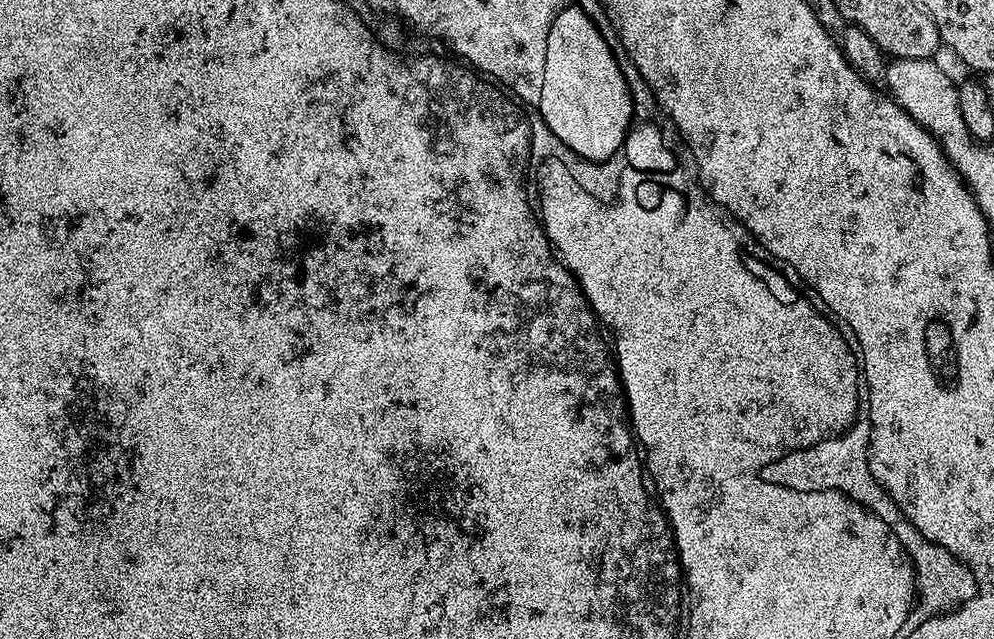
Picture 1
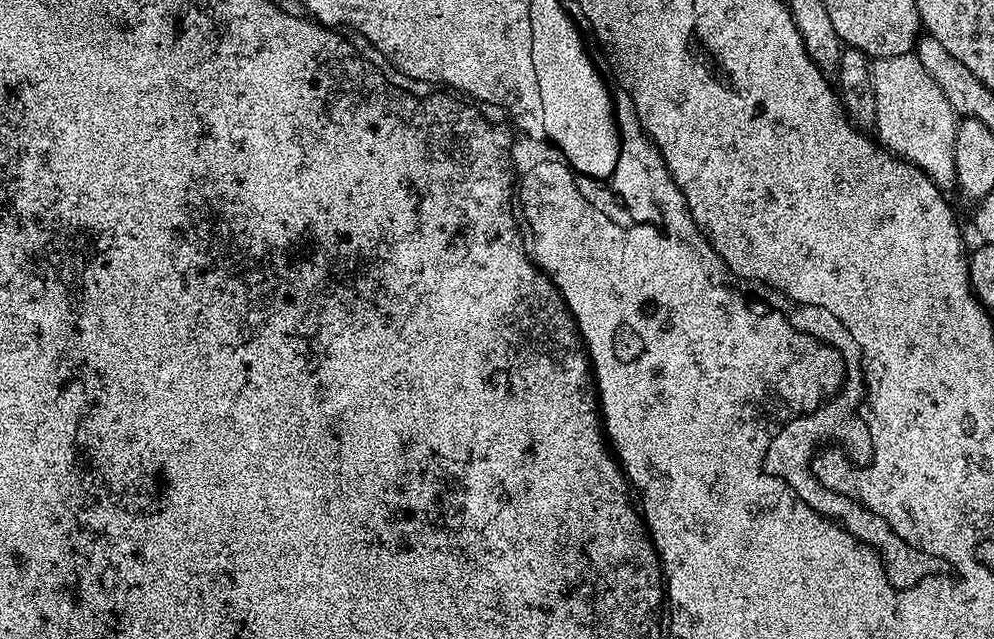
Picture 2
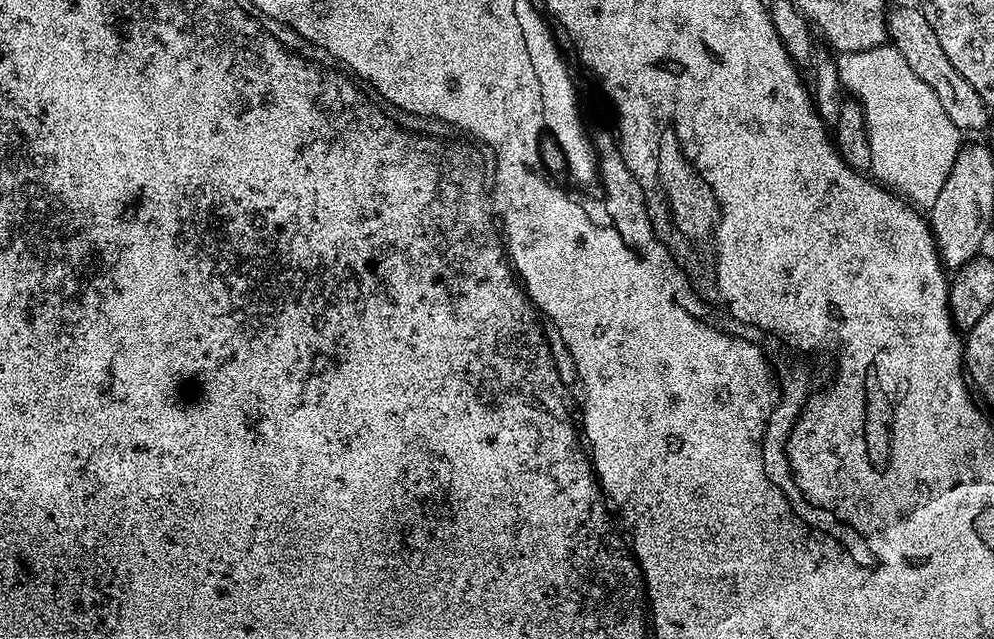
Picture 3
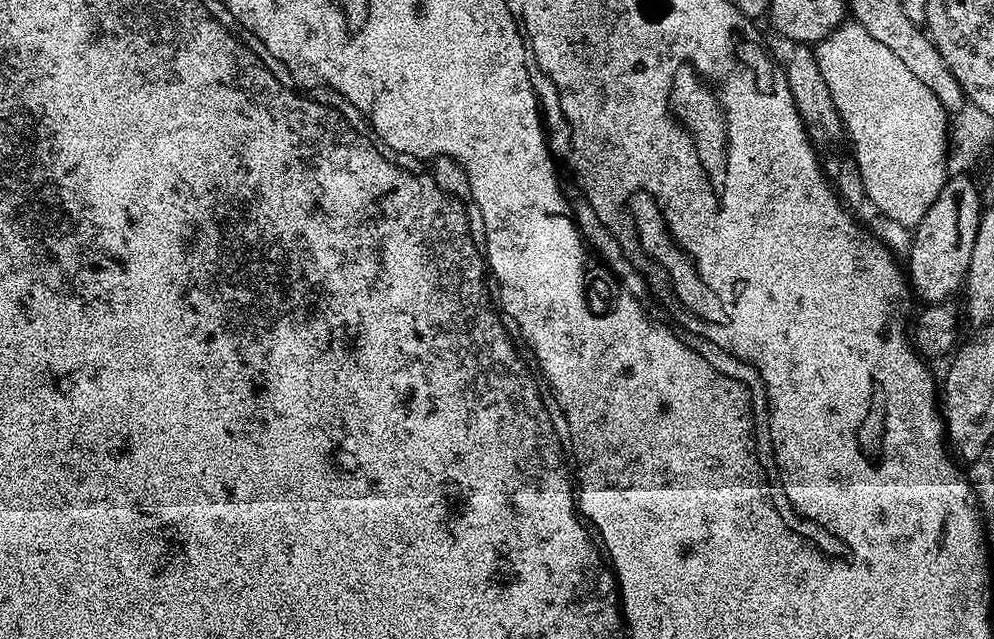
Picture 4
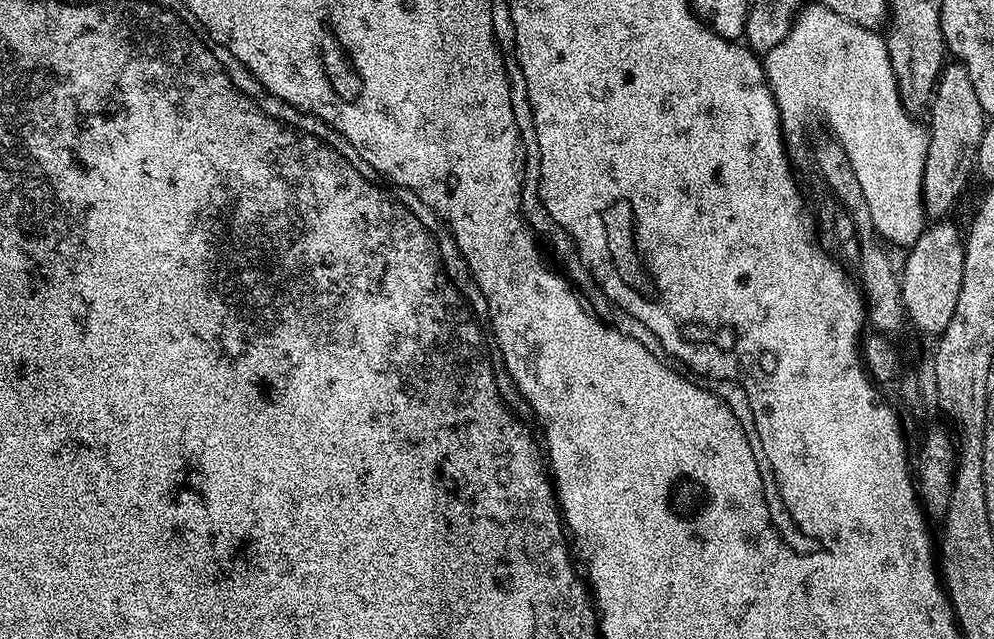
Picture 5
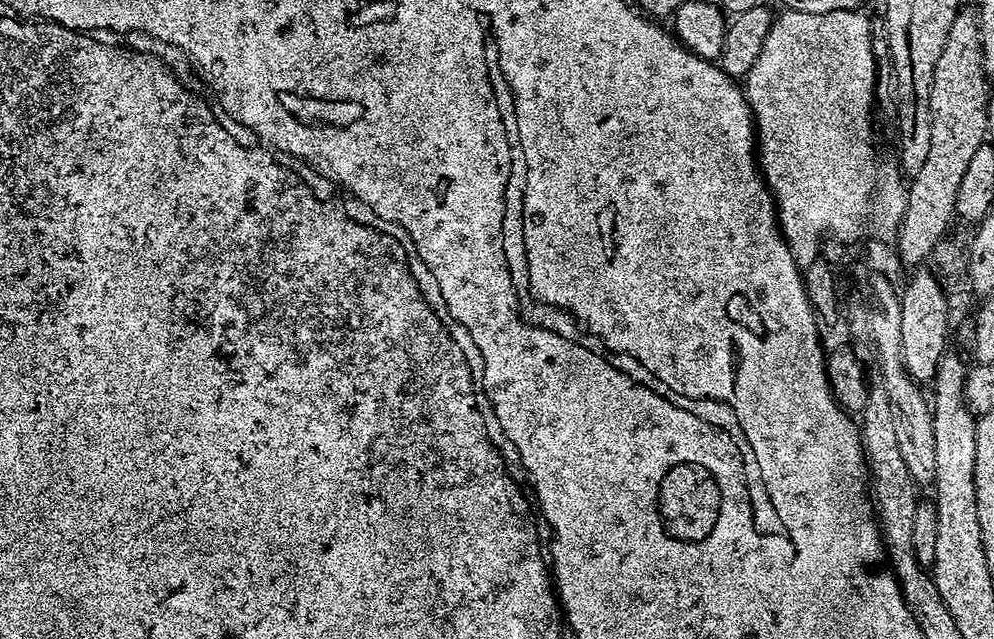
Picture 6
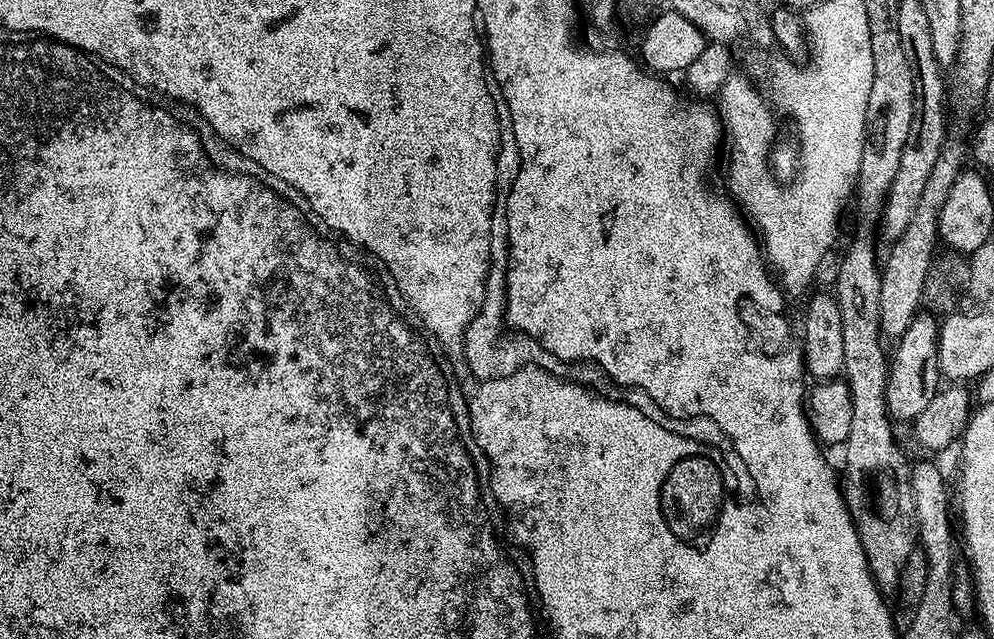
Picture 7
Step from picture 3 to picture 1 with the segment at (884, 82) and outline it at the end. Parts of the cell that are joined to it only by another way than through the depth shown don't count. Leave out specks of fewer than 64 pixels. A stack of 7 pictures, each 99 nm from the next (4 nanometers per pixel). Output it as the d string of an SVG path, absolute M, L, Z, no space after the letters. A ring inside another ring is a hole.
M893 59L886 68L886 81L888 80L889 88L887 91L903 112L908 112L912 119L922 125L931 136L944 136L948 144L968 144L972 136L970 134L964 136L966 122L962 122L957 85L955 83L952 85L951 78L936 63L935 59Z

